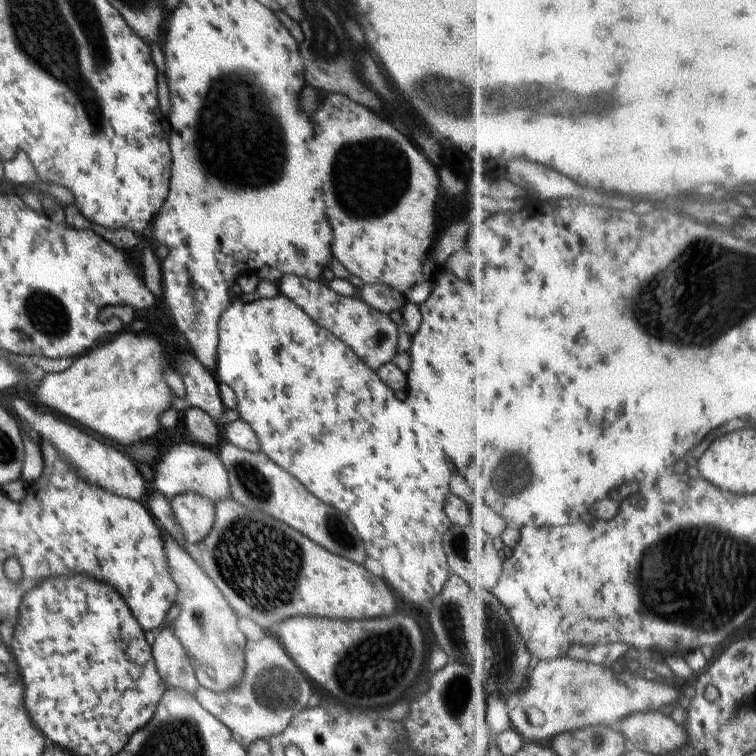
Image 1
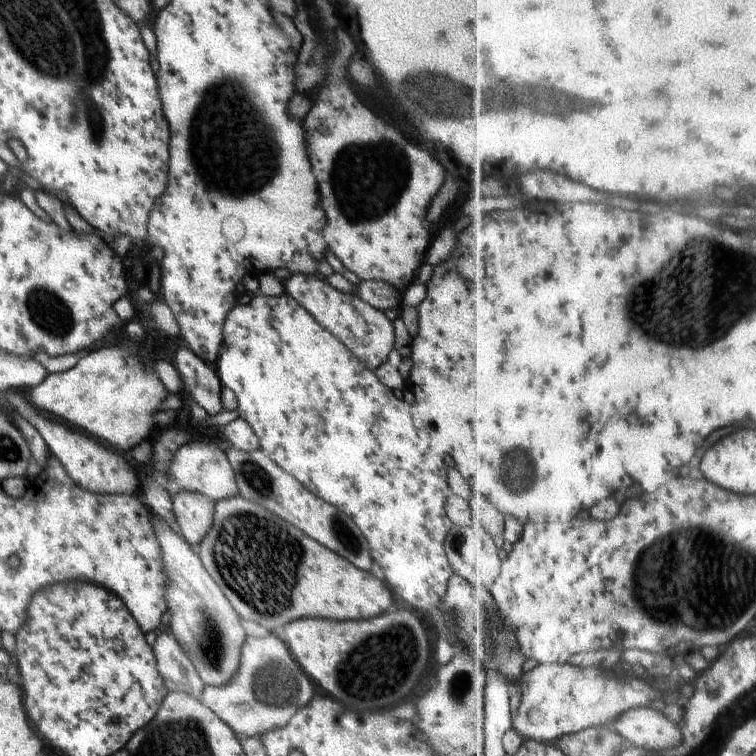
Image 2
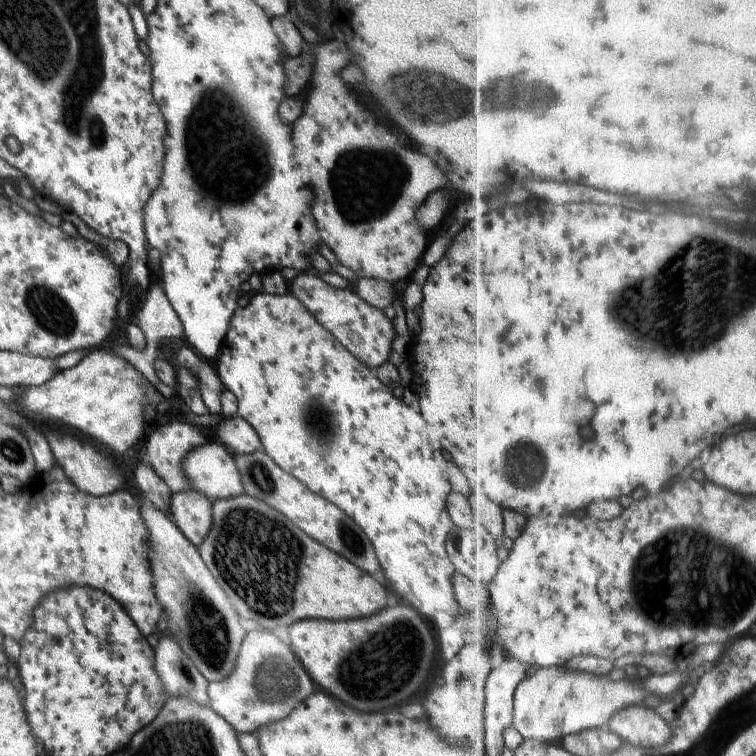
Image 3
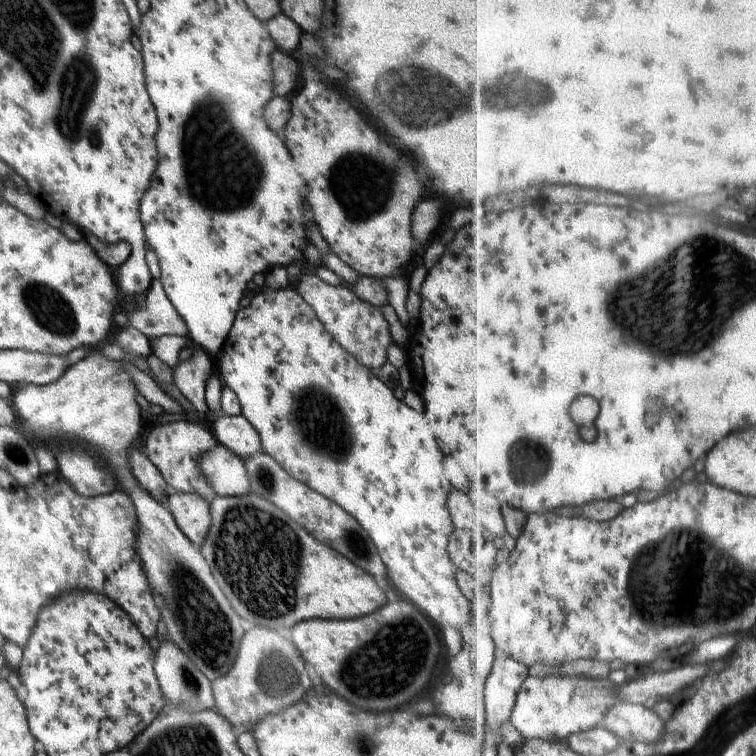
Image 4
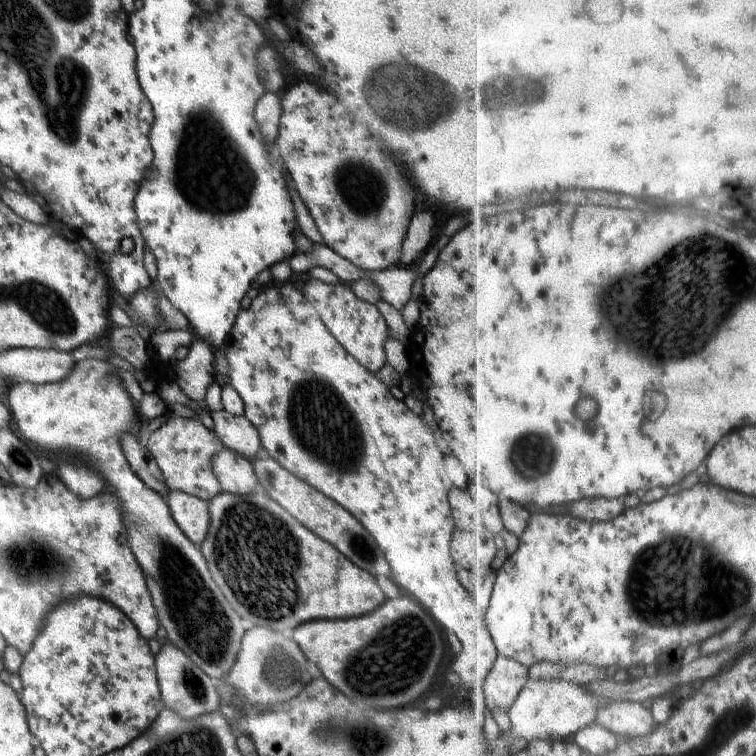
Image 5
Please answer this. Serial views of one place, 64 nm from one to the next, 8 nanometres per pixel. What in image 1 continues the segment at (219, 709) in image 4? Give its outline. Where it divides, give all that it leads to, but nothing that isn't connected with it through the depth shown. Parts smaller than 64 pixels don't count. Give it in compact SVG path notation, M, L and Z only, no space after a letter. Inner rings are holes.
M276 636L247 640L244 658L244 678L232 692L216 694L200 687L194 692L194 698L206 712L211 712L218 722L229 728L244 748L250 748L258 739L282 734L294 715L315 702L315 695L309 677L294 664Z

